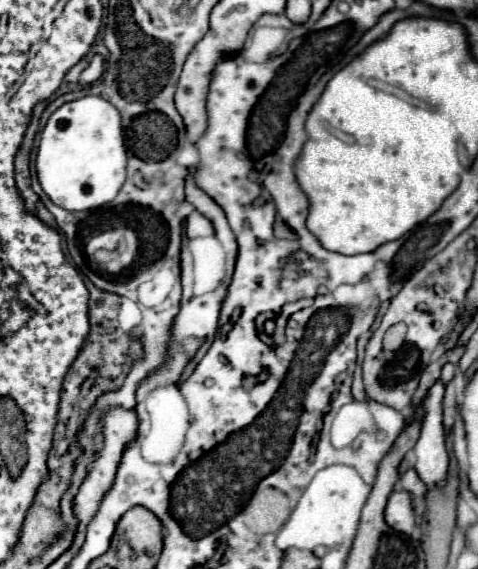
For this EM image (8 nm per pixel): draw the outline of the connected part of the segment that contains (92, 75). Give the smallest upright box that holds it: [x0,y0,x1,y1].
[80,55,104,85]

